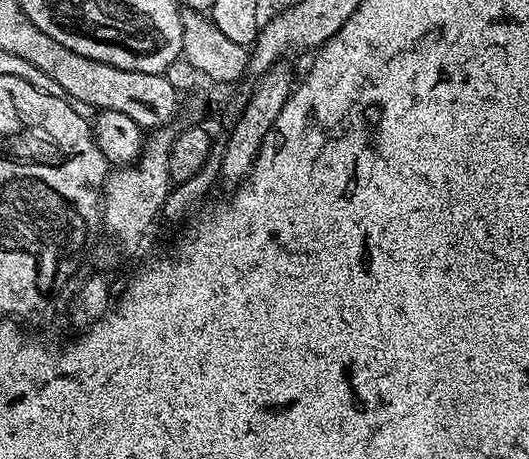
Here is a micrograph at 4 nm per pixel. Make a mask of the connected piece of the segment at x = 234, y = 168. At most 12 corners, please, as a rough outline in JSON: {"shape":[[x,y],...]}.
{"shape":[[276,61],[230,127],[220,175],[241,184],[294,91]]}

